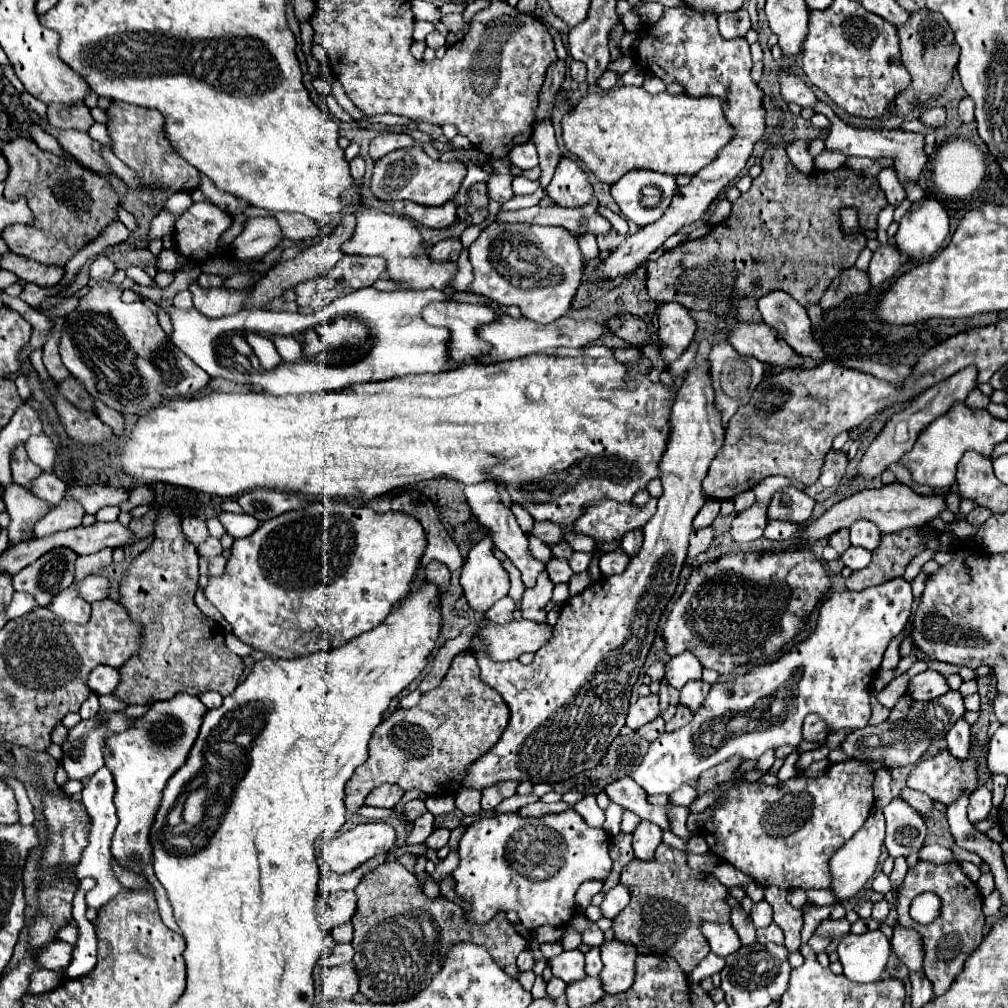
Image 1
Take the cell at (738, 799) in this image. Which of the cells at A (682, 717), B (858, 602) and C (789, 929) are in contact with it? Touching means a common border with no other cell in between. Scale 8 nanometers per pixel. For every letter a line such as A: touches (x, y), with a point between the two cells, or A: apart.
A: apart
B: touches (716, 765)
C: touches (777, 887)

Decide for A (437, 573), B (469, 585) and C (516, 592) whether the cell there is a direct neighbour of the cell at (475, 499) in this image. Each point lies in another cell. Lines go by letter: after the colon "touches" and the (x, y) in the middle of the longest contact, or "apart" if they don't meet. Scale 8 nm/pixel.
A: apart
B: touches (492, 542)
C: touches (518, 571)

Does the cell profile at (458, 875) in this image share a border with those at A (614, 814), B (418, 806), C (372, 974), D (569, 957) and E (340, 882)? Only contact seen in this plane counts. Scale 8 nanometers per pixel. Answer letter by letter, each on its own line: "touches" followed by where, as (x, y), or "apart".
A: touches (606, 831)
B: apart
C: touches (483, 923)
D: apart
E: apart

